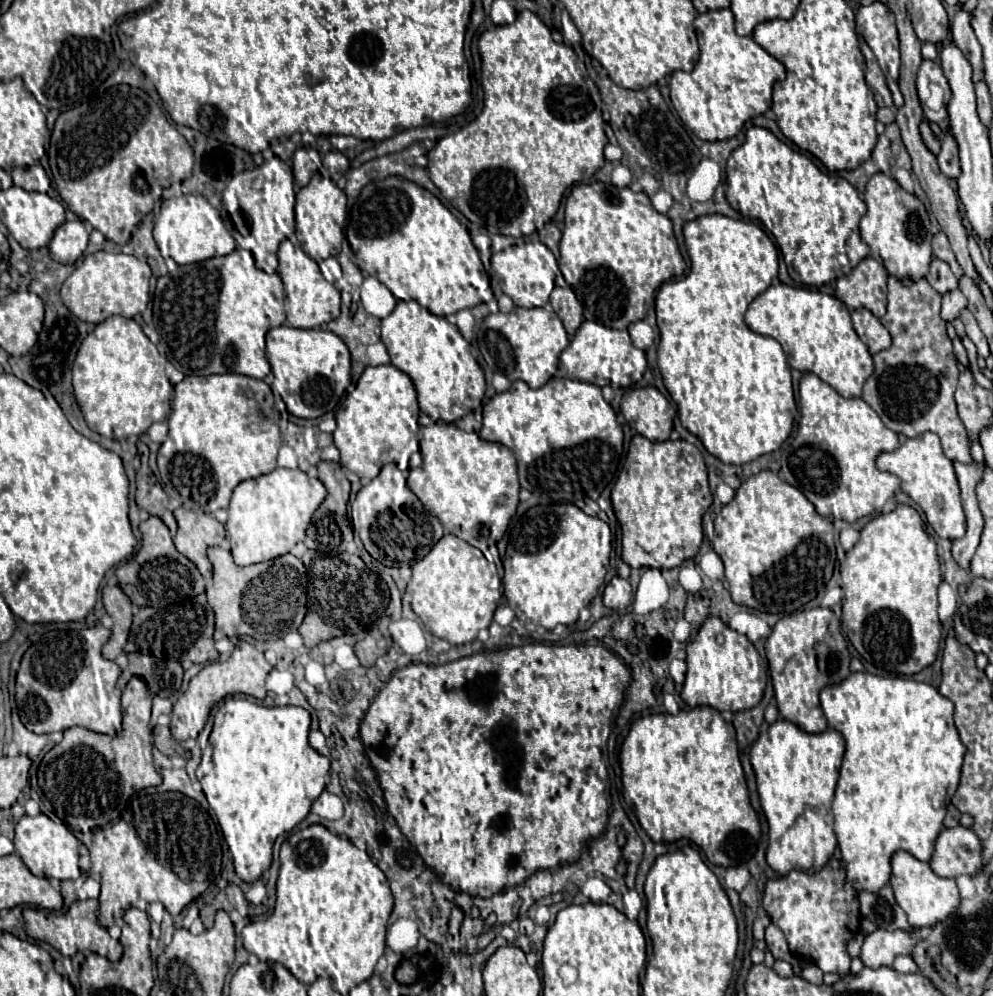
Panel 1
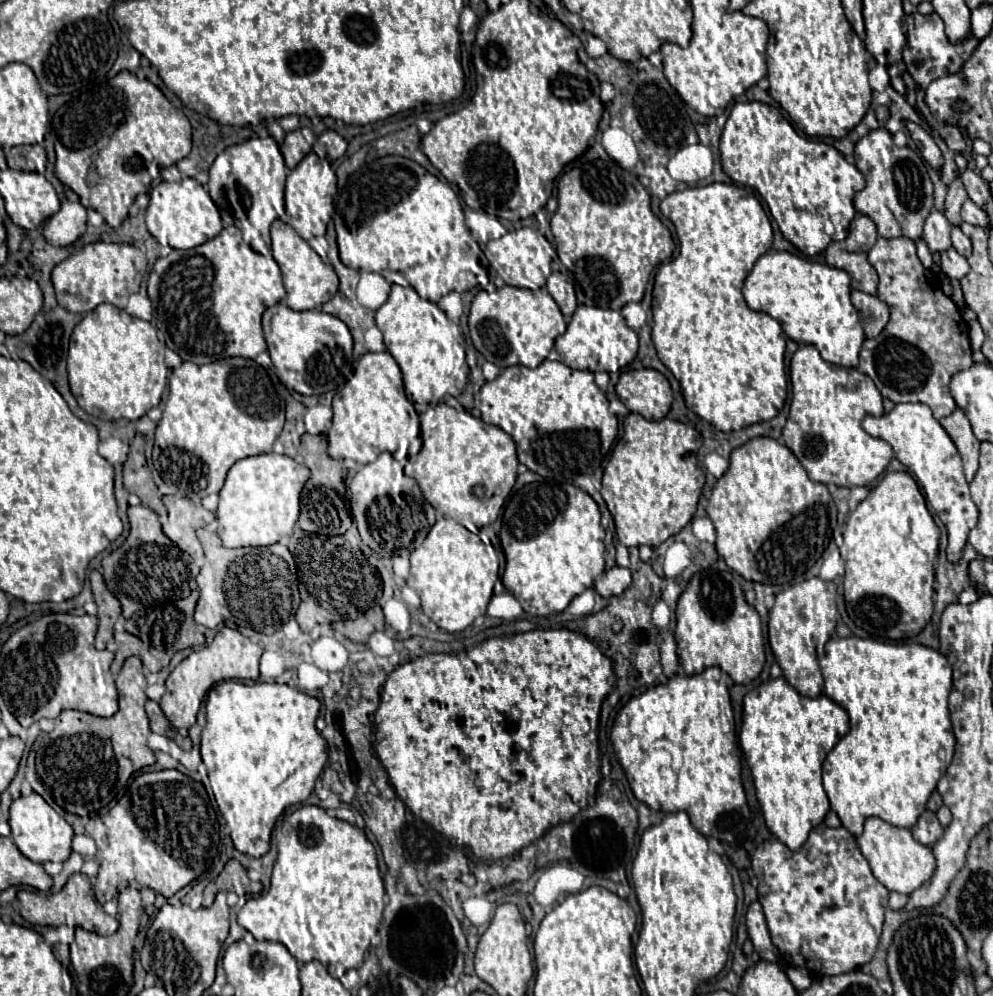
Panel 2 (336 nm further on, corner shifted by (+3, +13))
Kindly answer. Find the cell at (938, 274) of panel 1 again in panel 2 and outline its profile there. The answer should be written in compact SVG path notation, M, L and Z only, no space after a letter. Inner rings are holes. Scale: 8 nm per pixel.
M933 210L925 220L925 230L923 230L923 242L929 246L931 254L951 248L949 232L951 232L951 224L943 216L943 212Z

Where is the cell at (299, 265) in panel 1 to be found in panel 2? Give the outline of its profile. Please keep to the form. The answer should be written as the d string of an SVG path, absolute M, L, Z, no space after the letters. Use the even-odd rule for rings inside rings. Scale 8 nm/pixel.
M275 220L271 226L271 252L279 268L283 268L283 284L287 290L285 304L291 310L313 310L325 302L329 302L339 290L339 278L333 267L325 263L319 254L293 230L293 226Z

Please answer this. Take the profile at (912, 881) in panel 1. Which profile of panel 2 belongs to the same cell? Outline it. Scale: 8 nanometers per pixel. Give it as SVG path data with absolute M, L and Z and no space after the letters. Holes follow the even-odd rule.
M867 818L865 820L865 830L857 838L857 846L863 852L865 860L869 862L875 878L887 890L893 890L893 892L899 892L899 894L909 896L913 890L923 886L923 882L927 882L931 878L931 874L935 872L935 866L937 866L931 848L919 844L911 836L909 830L891 826L891 824L883 822L881 818Z

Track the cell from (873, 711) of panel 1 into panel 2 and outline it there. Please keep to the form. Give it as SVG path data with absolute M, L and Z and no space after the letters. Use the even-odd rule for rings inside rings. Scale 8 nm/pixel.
M857 636L831 638L825 644L825 655L820 659L819 664L824 678L824 694L827 694L833 702L837 702L839 706L843 706L843 710L847 710L849 724L851 724L849 732L835 744L835 748L831 750L831 754L827 754L825 762L823 762L823 786L825 786L825 792L829 796L831 810L839 816L841 824L853 836L863 834L863 822L867 818L871 818L871 816L881 818L881 820L885 820L885 822L889 822L893 826L903 826L903 828L915 826L915 822L919 820L919 814L923 814L923 810L927 806L927 800L929 800L931 792L937 788L937 782L947 772L947 768L951 764L951 758L953 758L955 734L953 734L953 728L951 728L951 716L949 716L949 708L947 708L947 698L949 698L949 692L951 692L953 687L951 664L937 650L931 650L927 646L921 646L921 644L903 644L903 641L886 643L881 640L857 638Z

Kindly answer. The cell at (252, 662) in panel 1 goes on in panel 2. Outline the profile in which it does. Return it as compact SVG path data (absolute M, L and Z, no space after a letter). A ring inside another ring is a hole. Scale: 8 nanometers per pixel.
M223 628L223 632L219 632L209 646L195 650L191 656L187 656L183 662L179 662L175 666L175 670L169 674L167 692L159 702L163 714L175 728L191 728L195 724L195 716L199 712L199 706L201 706L205 694L209 692L209 688L215 682L257 680L259 678L261 654L263 654L263 650L259 644L253 644L247 636L243 636L241 632L237 632L233 628Z

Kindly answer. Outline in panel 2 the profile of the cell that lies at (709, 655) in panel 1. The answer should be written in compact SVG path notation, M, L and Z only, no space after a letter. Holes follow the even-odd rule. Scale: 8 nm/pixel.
M701 570L677 602L675 642L685 674L701 674L709 666L719 666L735 684L753 682L765 664L765 646L761 620L753 606L745 602L741 584L733 578L735 572Z

